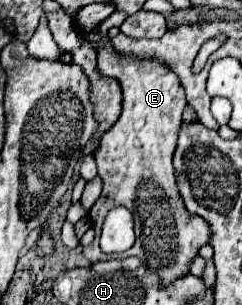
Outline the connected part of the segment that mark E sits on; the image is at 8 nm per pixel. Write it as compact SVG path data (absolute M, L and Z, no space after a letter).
M104 38L104 48L98 52L98 70L120 82L124 102L118 122L102 136L100 148L94 154L98 176L102 178L102 196L96 200L88 216L96 234L100 234L104 218L112 208L128 208L136 220L136 244L126 254L106 256L98 246L100 236L96 236L94 242L84 248L84 256L90 264L106 258L136 256L158 274L160 286L164 288L190 274L190 264L198 256L200 246L210 242L210 228L206 220L186 212L184 200L178 194L172 166L178 128L182 126L182 112L186 108L184 88L180 86L178 76L166 66L154 60L122 56L114 52L108 38Z

